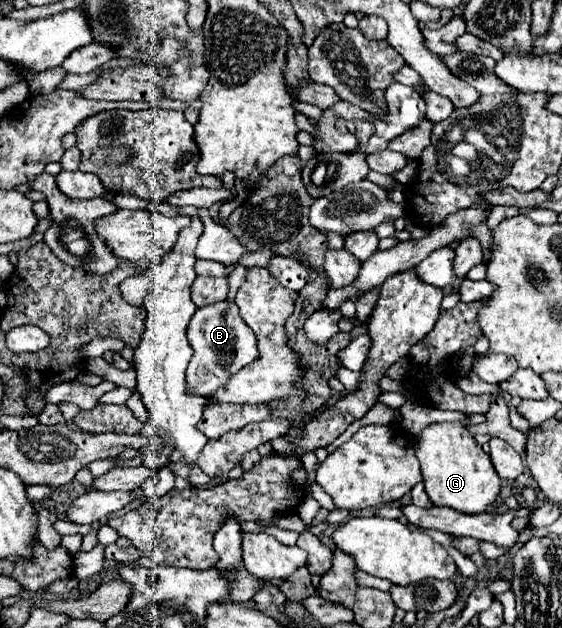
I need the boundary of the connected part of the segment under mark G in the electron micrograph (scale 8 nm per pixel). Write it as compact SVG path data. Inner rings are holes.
M429 424L415 438L415 456L421 464L425 492L435 506L451 506L465 514L487 512L493 506L501 490L501 478L497 476L489 456L463 424Z

